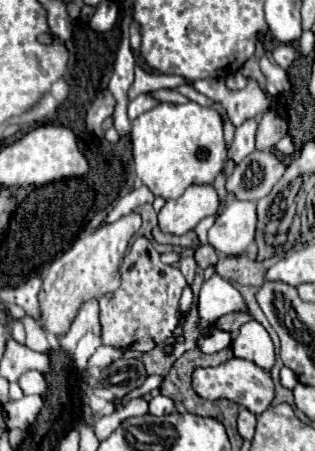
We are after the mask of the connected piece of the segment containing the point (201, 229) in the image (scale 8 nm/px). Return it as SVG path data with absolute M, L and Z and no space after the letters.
M214 214L213 216L204 218L199 222L199 224L195 227L194 231L197 234L197 237L199 239L200 245L207 244L207 232L209 228L215 223L215 220L217 219L217 214Z

